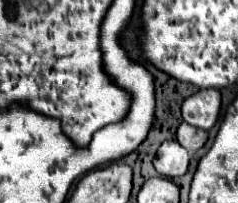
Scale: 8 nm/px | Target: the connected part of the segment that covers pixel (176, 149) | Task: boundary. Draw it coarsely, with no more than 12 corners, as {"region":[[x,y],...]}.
{"region":[[165,141],[153,159],[167,179],[183,177],[189,153],[177,141]]}

